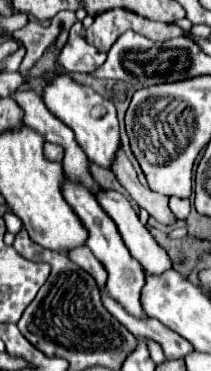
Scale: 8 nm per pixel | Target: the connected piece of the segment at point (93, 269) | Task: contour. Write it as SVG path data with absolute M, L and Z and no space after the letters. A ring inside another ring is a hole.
M81 245L81 247L75 247L71 251L67 251L67 257L77 263L81 269L85 269L89 275L93 275L93 279L97 281L97 285L105 285L107 281L107 273L105 273L105 267L97 261L97 257L91 253L91 249L87 245Z

